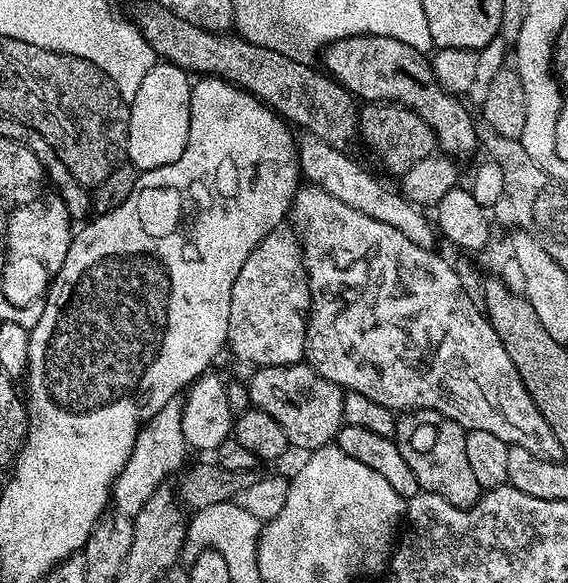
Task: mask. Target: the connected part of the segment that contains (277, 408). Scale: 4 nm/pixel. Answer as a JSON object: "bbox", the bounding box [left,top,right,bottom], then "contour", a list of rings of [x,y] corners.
{"bbox":[247,362,345,454],"contour":[[[306,362],[286,366],[257,367],[252,377],[247,377],[248,393],[253,408],[262,410],[286,430],[286,438],[293,449],[301,448],[311,454],[335,441],[344,424],[342,402],[345,389],[322,378]]]}

